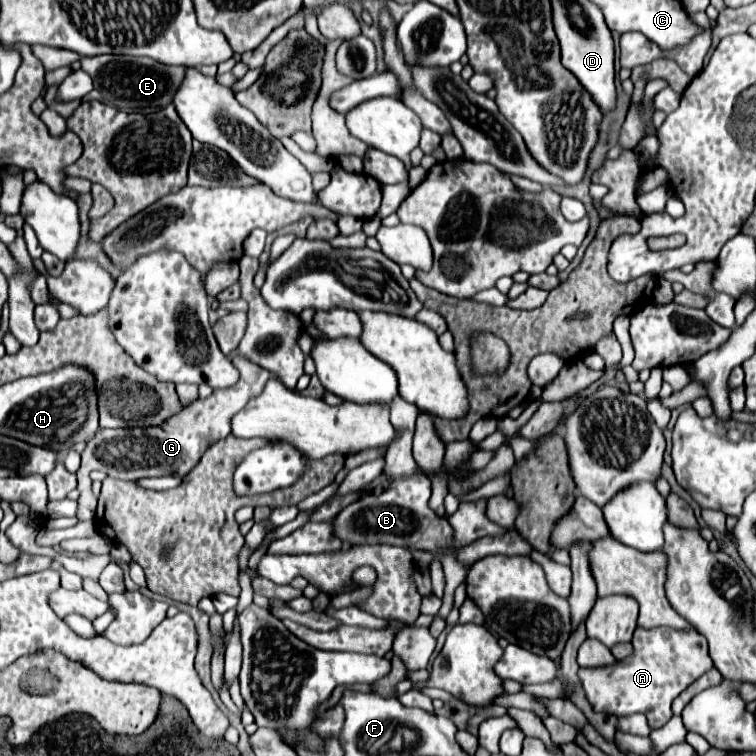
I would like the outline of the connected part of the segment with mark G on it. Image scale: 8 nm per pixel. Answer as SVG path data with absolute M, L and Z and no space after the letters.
M231 352L231 362L235 364L235 368L239 370L239 380L237 384L225 388L225 390L213 390L213 394L209 398L205 398L203 402L193 402L189 408L181 410L175 418L171 418L171 422L165 422L159 428L99 428L97 434L93 438L87 440L85 450L83 450L83 464L77 472L77 480L79 480L79 512L77 518L79 520L93 520L95 518L95 510L91 508L91 496L87 490L87 484L91 484L89 480L89 472L91 470L103 470L109 476L121 478L121 480L141 480L147 476L167 476L167 474L181 474L185 476L195 462L199 462L199 458L203 456L203 450L207 450L207 446L211 446L211 442L225 438L231 430L231 418L247 404L247 398L251 398L251 394L259 394L259 390L263 390L263 382L267 382L269 374L267 370L263 370L261 366L253 364L251 360L247 360L245 356Z

